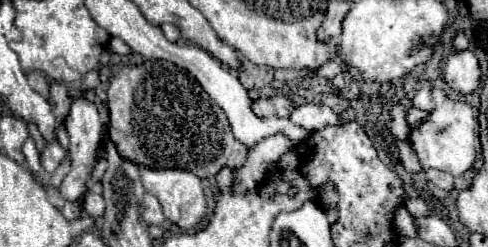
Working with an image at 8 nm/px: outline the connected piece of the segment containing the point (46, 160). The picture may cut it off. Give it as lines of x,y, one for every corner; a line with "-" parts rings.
59,143
45,145
45,149
41,153
41,165
47,173
53,173
63,159
65,159
65,149

